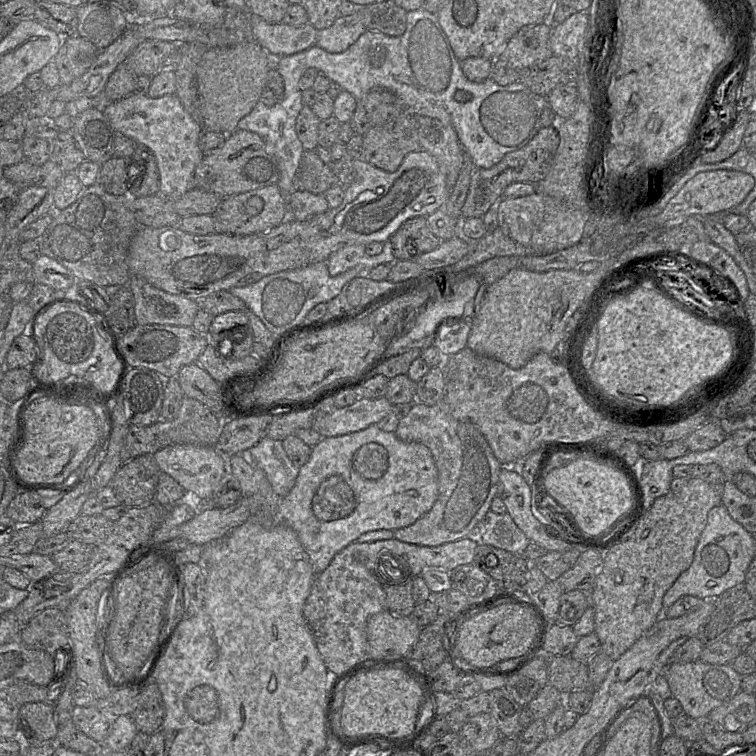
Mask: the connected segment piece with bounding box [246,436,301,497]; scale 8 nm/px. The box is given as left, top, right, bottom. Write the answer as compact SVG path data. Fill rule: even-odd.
M265 436L246 451L246 456L253 465L264 472L276 495L285 497L293 488L301 466L294 465L289 459L283 448L282 441Z

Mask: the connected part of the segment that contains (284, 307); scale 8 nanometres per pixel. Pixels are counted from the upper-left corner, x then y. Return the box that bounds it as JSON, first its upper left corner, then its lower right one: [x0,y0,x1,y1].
[229,240,395,336]

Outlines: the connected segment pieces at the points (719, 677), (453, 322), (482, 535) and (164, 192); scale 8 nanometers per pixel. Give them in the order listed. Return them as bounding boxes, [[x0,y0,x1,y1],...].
[[664,659,742,720],[433,318,471,357],[472,509,530,555],[101,92,205,201]]

